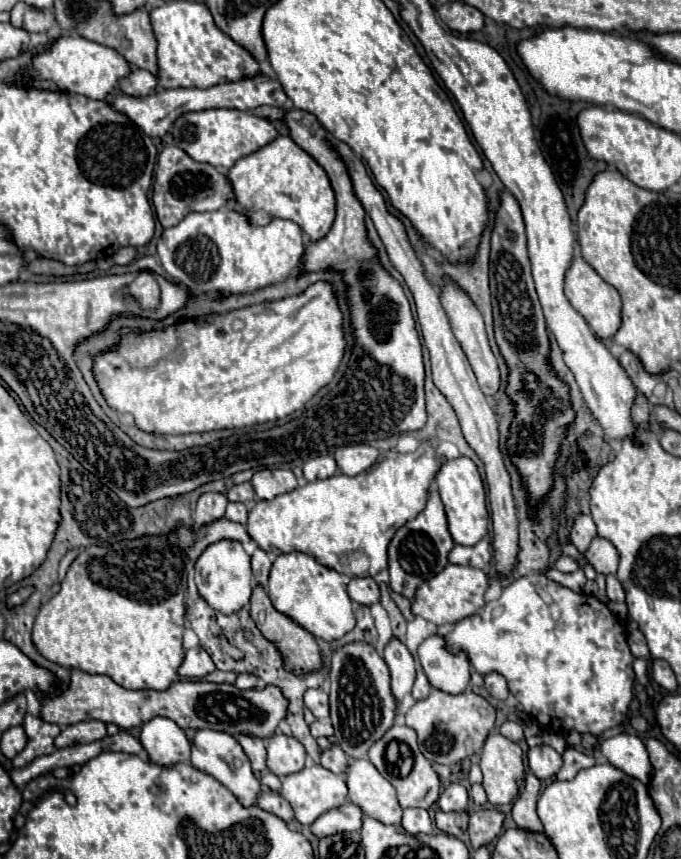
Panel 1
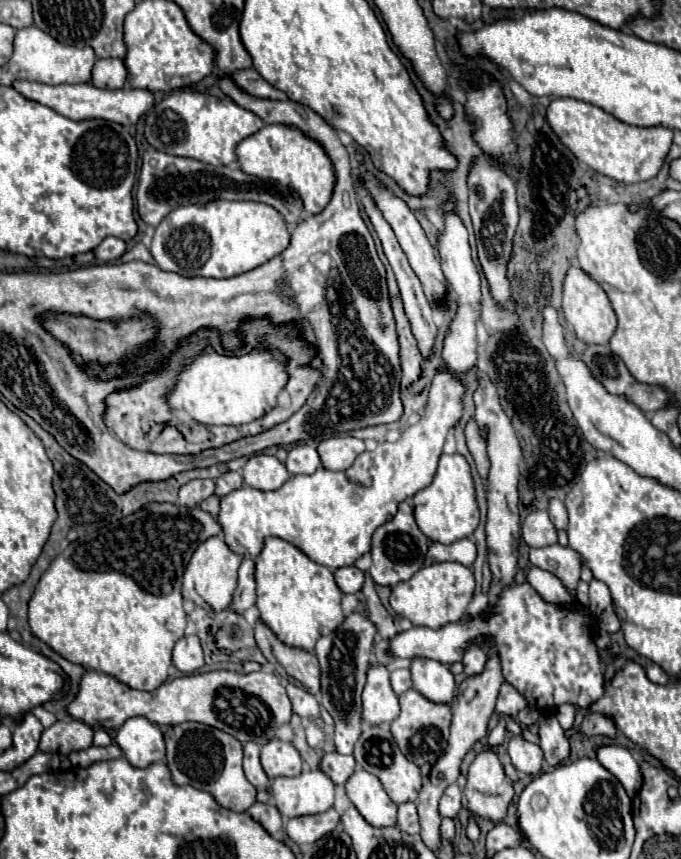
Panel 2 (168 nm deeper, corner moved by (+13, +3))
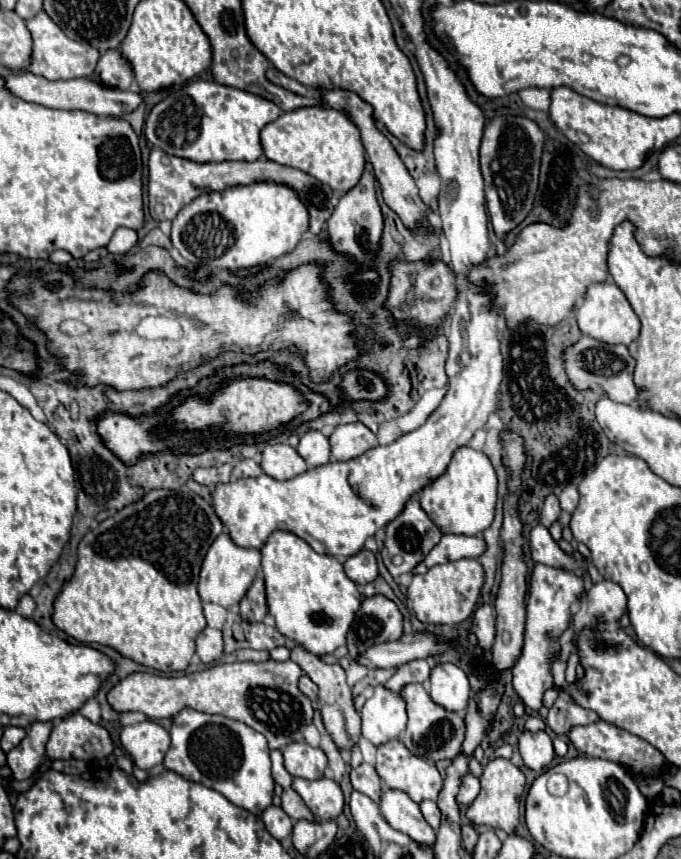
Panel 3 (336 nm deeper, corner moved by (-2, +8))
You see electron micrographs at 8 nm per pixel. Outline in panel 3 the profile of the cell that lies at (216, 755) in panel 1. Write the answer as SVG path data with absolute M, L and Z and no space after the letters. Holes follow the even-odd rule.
M183 709L173 717L169 729L171 747L163 759L165 771L175 771L183 779L201 783L219 791L233 805L261 815L273 801L275 781L271 777L271 759L265 735L223 715L209 715L195 709Z

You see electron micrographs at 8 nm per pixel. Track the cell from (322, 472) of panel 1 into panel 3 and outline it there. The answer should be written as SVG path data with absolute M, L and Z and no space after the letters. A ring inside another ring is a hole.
M307 431L305 435L299 437L297 445L299 455L307 461L309 467L319 467L331 461L331 449L329 449L329 439L323 437L321 431Z

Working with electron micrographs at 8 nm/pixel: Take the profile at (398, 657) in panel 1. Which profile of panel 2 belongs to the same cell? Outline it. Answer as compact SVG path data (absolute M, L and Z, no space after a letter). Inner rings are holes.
M374 664L368 670L368 682L362 692L364 720L368 724L392 722L400 714L398 694L390 684L390 672L384 664Z

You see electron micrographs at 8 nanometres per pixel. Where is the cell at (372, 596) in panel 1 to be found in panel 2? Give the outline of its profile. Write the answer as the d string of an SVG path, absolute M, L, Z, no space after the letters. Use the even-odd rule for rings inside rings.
M346 566L346 568L338 568L334 572L336 584L344 594L358 594L362 590L364 584L364 574L356 568L356 566Z

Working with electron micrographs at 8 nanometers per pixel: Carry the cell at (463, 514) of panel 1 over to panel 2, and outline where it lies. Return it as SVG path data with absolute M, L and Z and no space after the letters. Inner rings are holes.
M442 454L438 472L430 486L414 496L414 516L420 530L440 544L452 544L456 540L468 538L478 526L478 506L474 498L474 484L470 476L470 466L462 454Z

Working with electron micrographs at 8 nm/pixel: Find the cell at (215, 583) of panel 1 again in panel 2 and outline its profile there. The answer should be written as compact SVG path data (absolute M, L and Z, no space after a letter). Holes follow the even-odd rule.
M212 536L206 542L202 542L196 552L192 554L182 580L182 596L186 600L192 600L196 606L212 612L222 612L230 606L232 594L236 588L238 578L238 566L242 562L242 556L232 552L222 536Z

